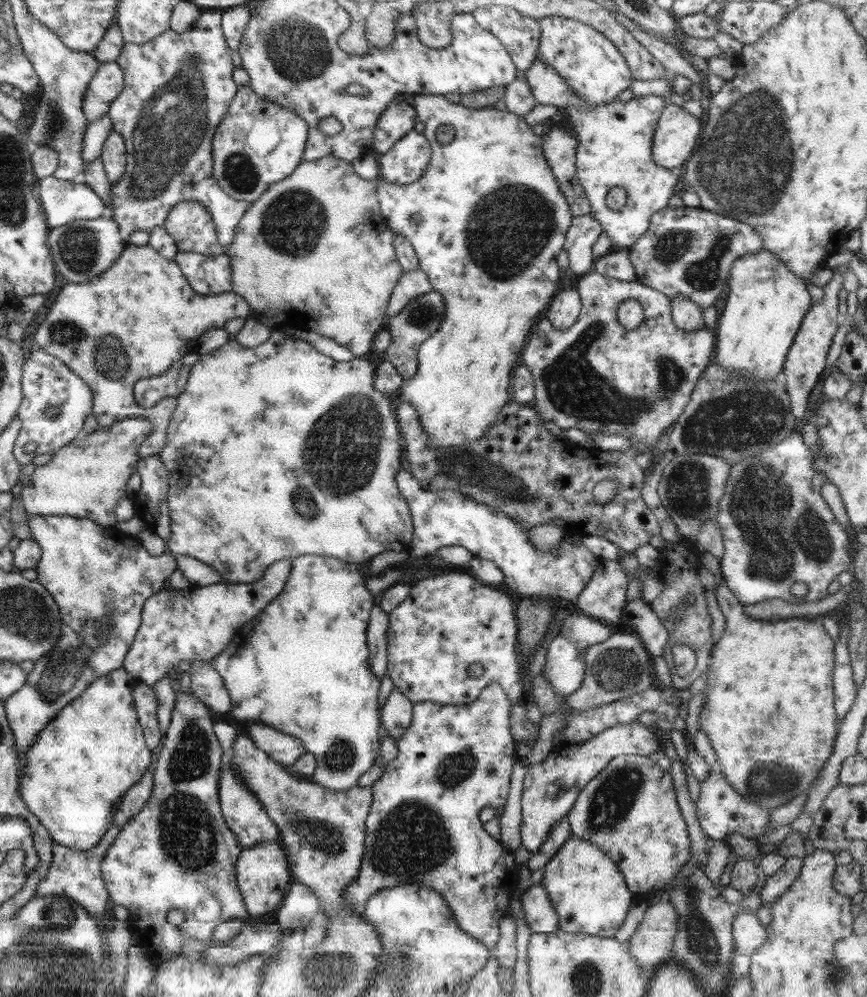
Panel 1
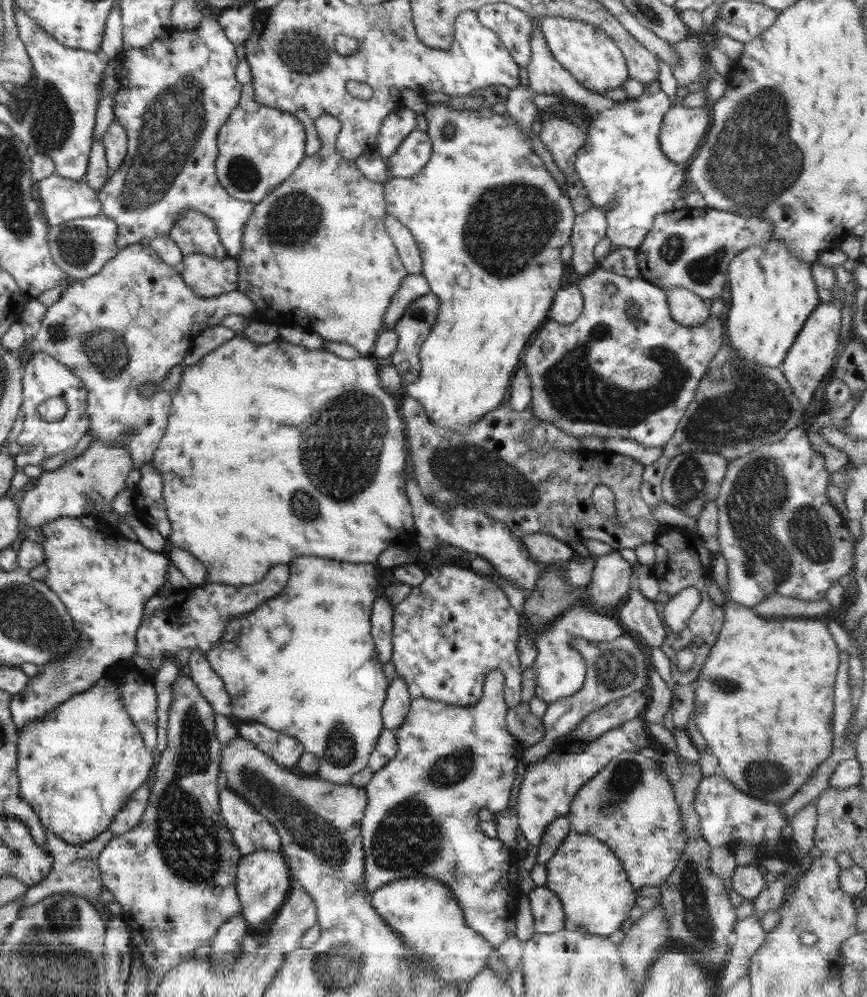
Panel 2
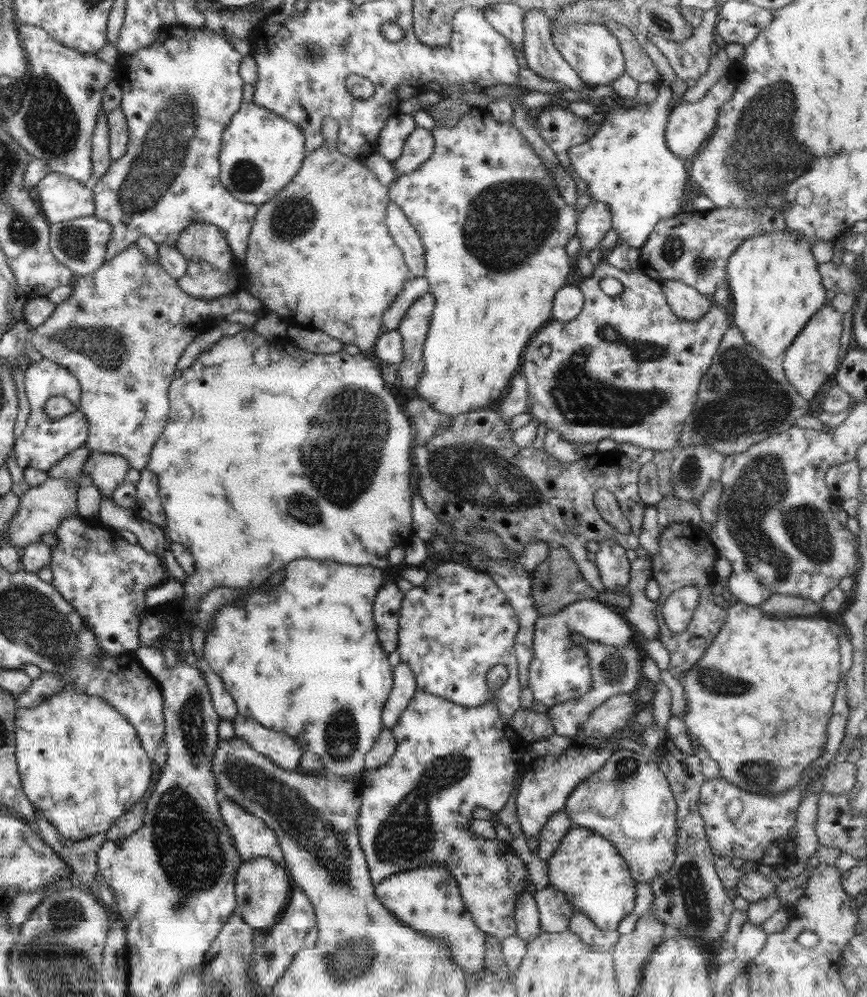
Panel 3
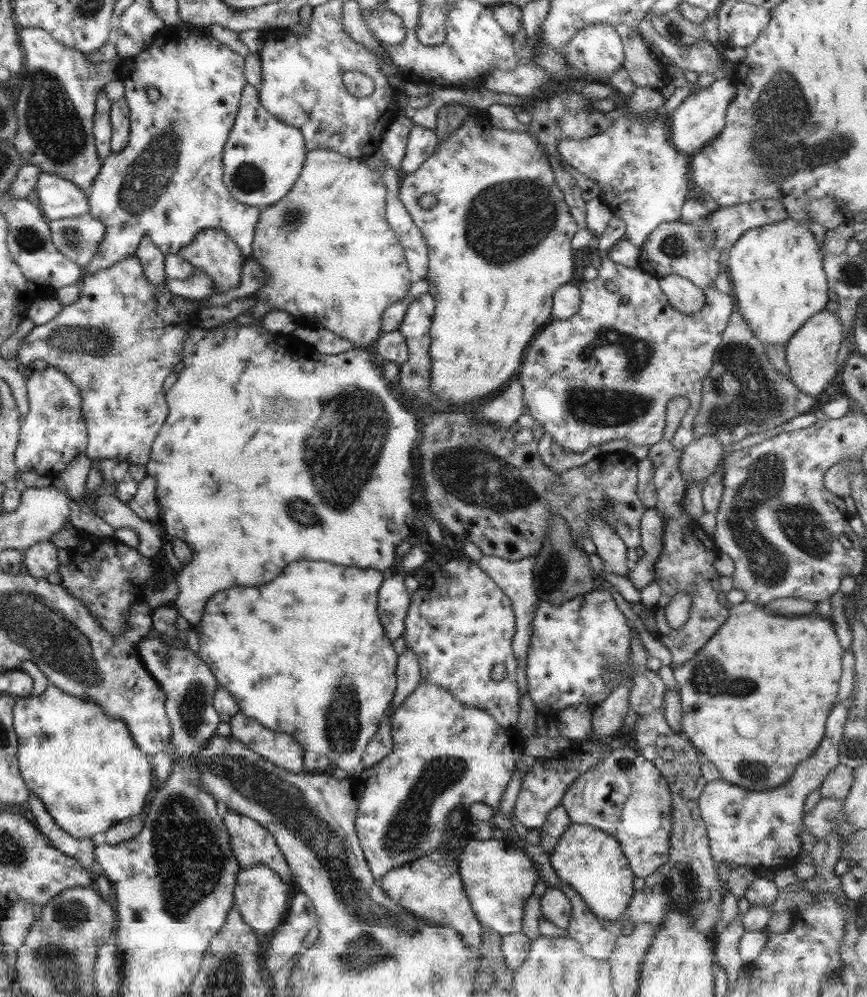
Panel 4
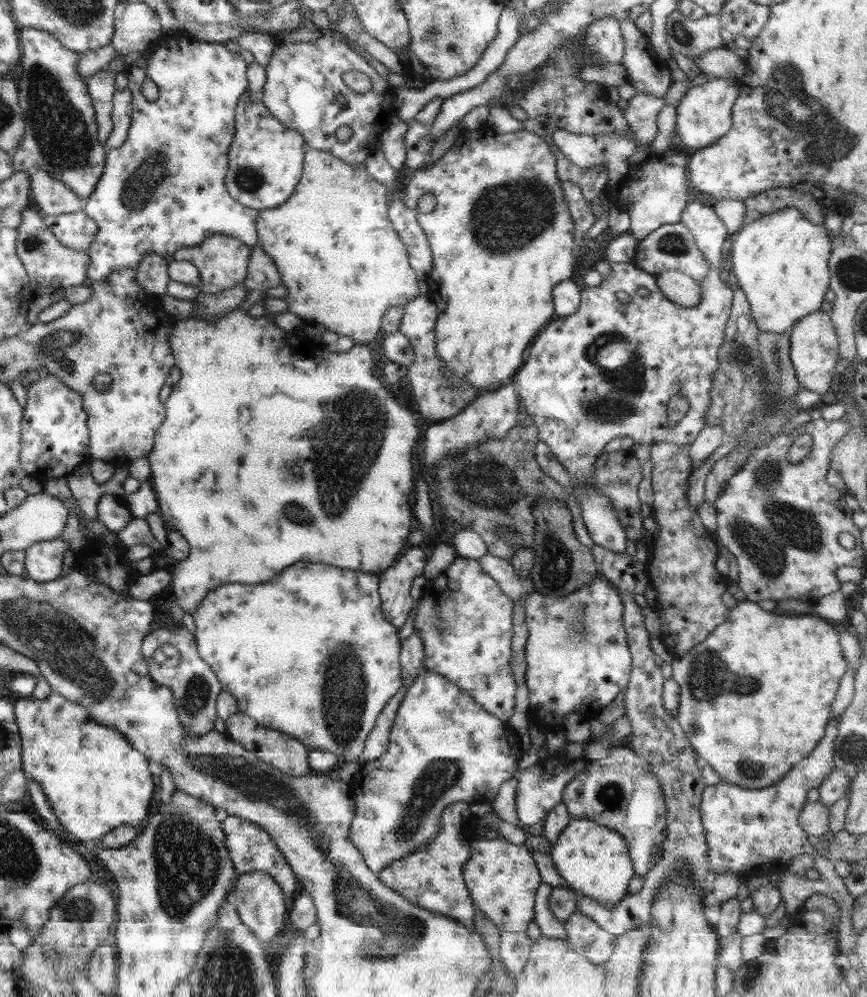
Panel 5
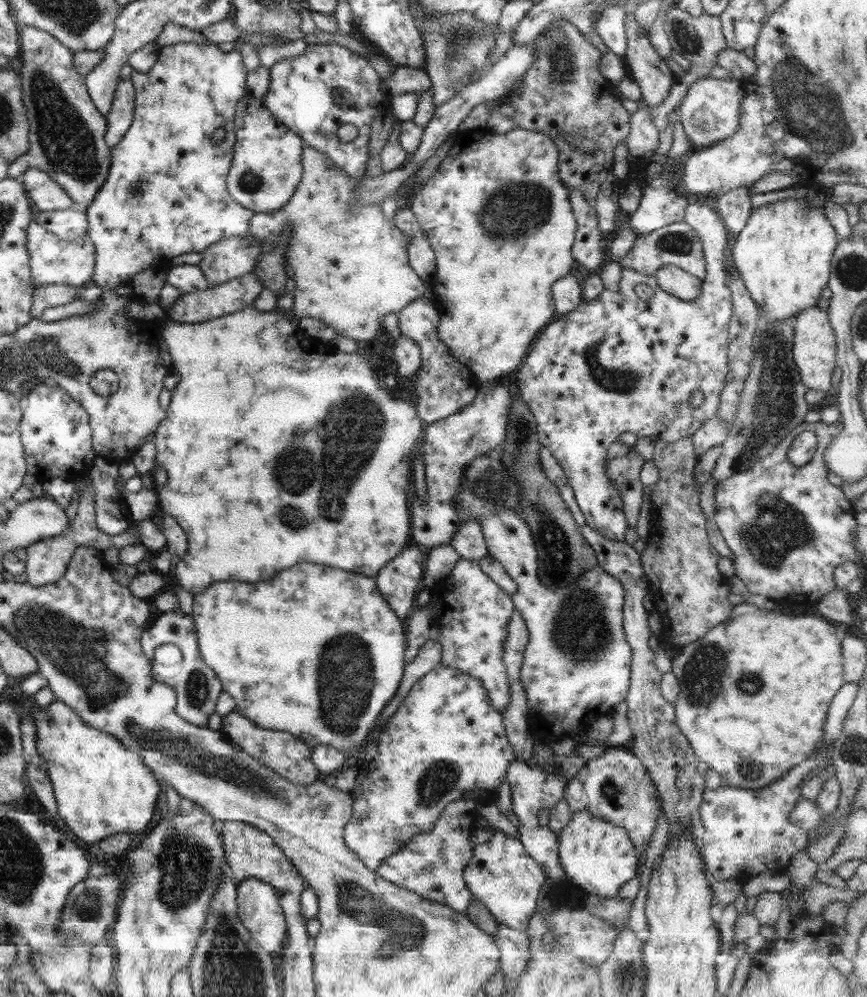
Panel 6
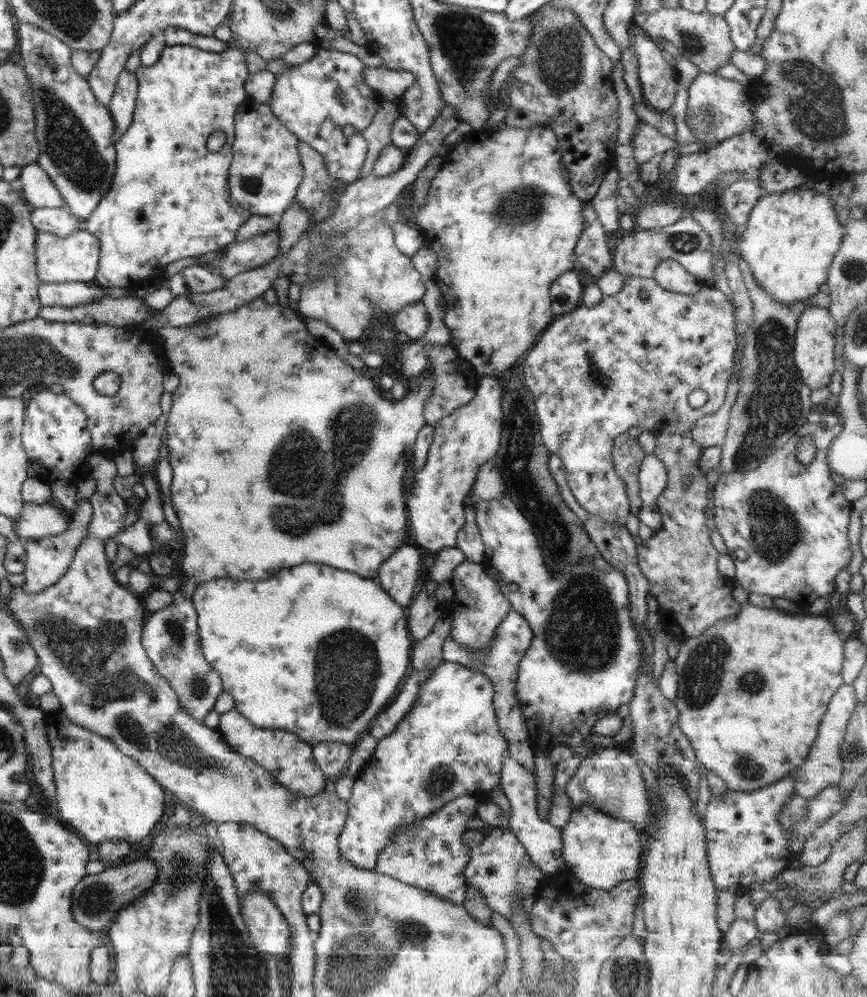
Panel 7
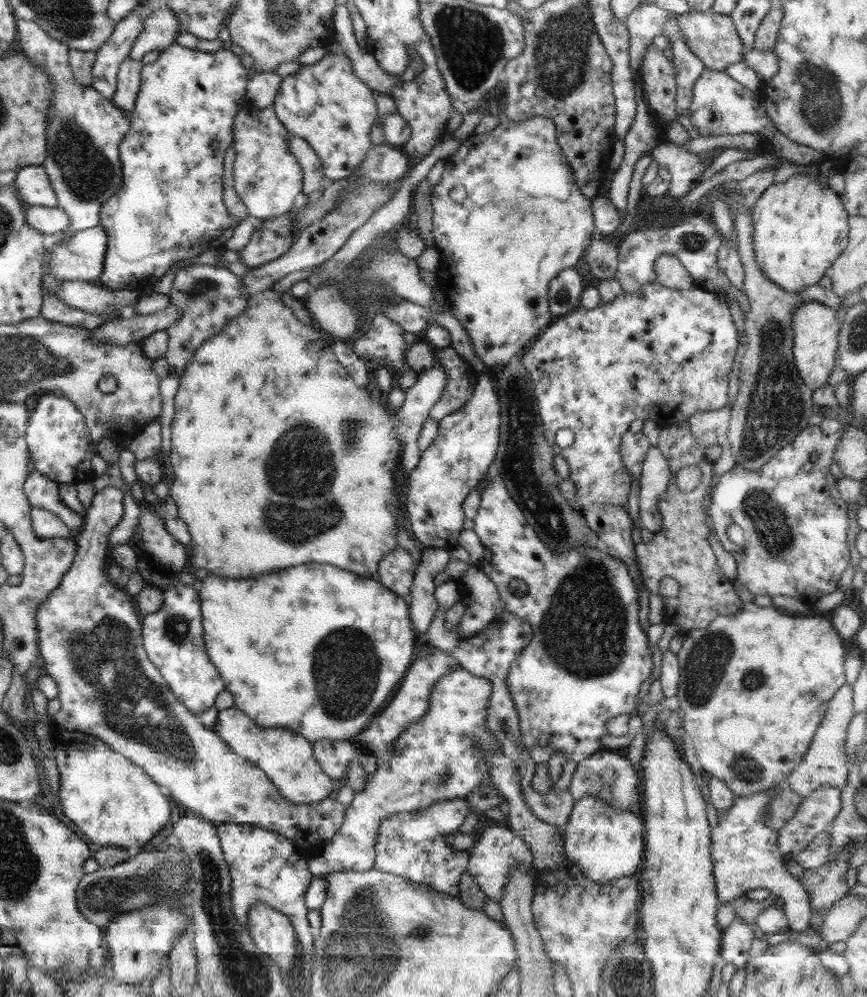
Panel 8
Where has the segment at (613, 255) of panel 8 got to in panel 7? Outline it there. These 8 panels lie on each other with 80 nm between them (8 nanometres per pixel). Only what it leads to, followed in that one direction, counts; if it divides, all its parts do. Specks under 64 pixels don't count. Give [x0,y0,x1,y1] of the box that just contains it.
[575,202,613,277]

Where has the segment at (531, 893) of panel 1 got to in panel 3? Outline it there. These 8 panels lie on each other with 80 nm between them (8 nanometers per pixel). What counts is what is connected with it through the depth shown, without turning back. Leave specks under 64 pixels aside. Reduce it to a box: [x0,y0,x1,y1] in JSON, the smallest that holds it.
[533,885,573,933]

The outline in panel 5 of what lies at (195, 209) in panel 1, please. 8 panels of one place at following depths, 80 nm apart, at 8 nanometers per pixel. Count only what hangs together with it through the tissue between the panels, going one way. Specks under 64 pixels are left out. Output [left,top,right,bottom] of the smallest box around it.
[172,234,252,294]

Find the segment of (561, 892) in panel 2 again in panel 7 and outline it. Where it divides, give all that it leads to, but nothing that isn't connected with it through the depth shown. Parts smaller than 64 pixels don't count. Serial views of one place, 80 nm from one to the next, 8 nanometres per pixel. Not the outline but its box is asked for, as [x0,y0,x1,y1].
[561,806,645,890]

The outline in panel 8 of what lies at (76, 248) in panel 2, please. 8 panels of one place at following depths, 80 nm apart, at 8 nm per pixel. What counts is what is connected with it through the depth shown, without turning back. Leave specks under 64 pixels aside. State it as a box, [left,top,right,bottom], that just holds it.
[26,206,69,238]

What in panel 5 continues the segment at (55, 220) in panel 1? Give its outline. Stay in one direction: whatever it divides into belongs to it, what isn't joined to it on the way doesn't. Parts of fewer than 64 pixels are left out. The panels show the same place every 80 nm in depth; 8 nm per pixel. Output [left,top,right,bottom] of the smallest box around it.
[26,168,84,214]

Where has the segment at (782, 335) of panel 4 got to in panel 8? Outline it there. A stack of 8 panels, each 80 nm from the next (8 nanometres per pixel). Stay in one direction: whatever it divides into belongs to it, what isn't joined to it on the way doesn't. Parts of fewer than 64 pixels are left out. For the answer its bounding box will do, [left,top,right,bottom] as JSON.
[751,173,849,292]

